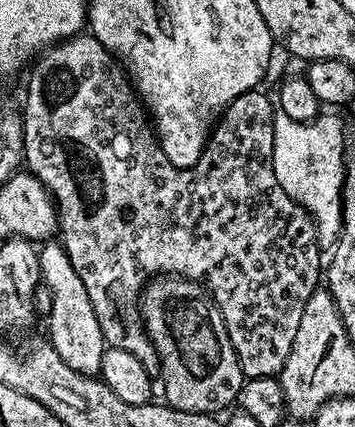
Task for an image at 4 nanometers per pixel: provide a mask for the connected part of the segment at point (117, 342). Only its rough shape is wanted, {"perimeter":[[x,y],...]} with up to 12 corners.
{"perimeter":[[96,37],[44,49],[25,169],[104,342],[148,373],[156,275],[196,281],[244,378],[285,367],[321,285],[237,95],[169,163]]}

